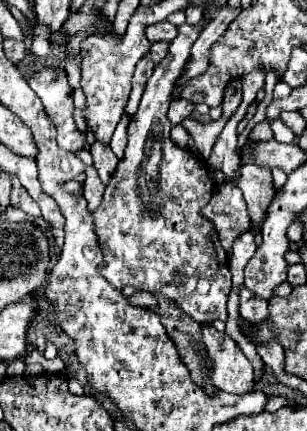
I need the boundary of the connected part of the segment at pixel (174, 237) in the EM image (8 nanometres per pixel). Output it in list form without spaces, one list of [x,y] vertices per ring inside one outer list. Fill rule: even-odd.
[[[202,21],[198,25],[180,25],[168,55],[148,79],[140,107],[128,125],[126,155],[106,185],[102,205],[92,215],[104,255],[100,273],[118,291],[132,285],[136,291],[160,293],[194,321],[220,319],[226,323],[226,301],[232,289],[226,251],[220,245],[214,225],[198,213],[210,201],[214,183],[202,159],[172,143],[172,123],[166,117],[174,83],[184,69],[184,61],[188,61],[200,27]]]

